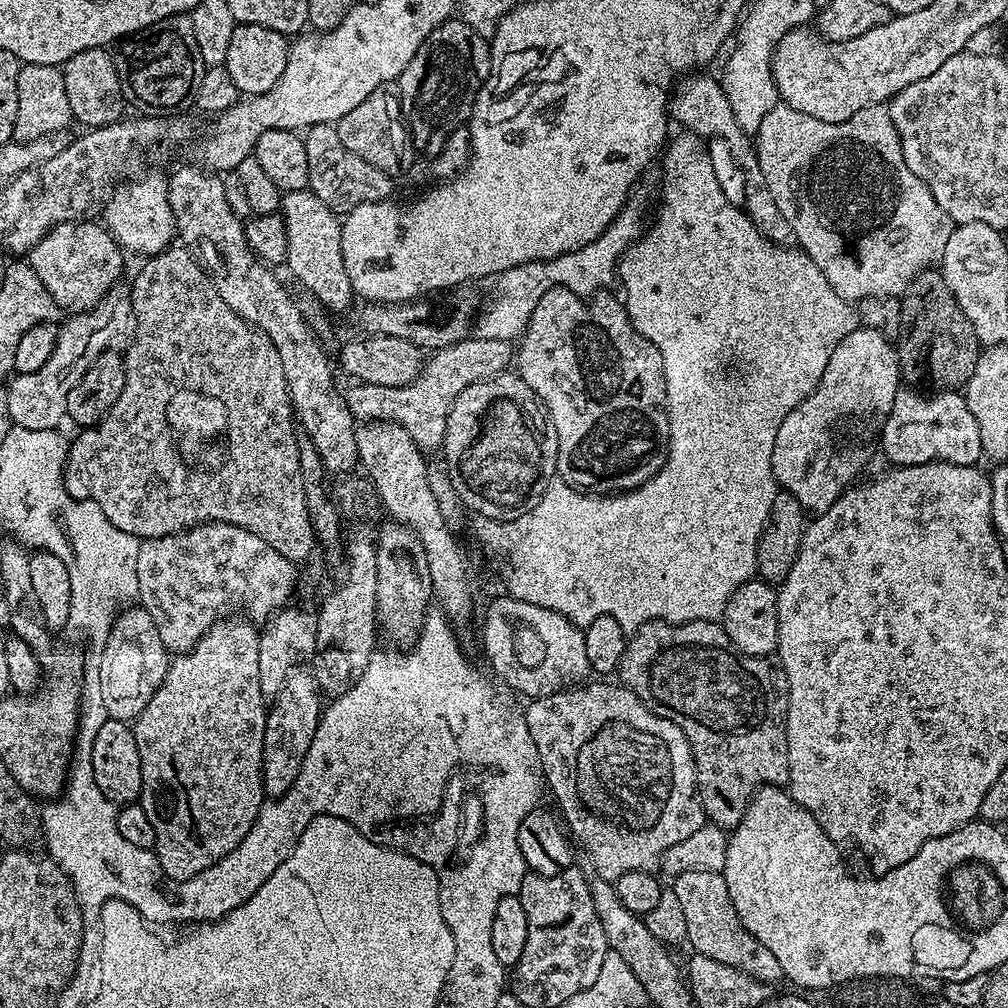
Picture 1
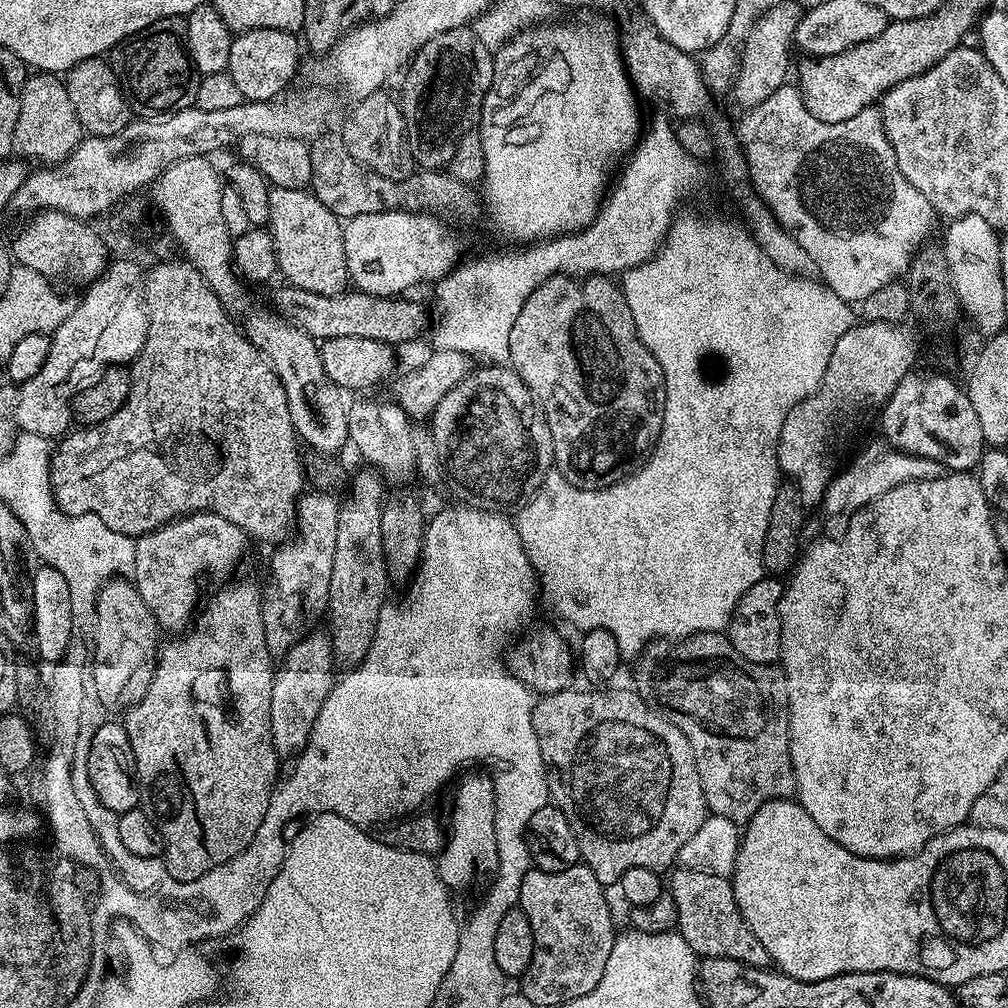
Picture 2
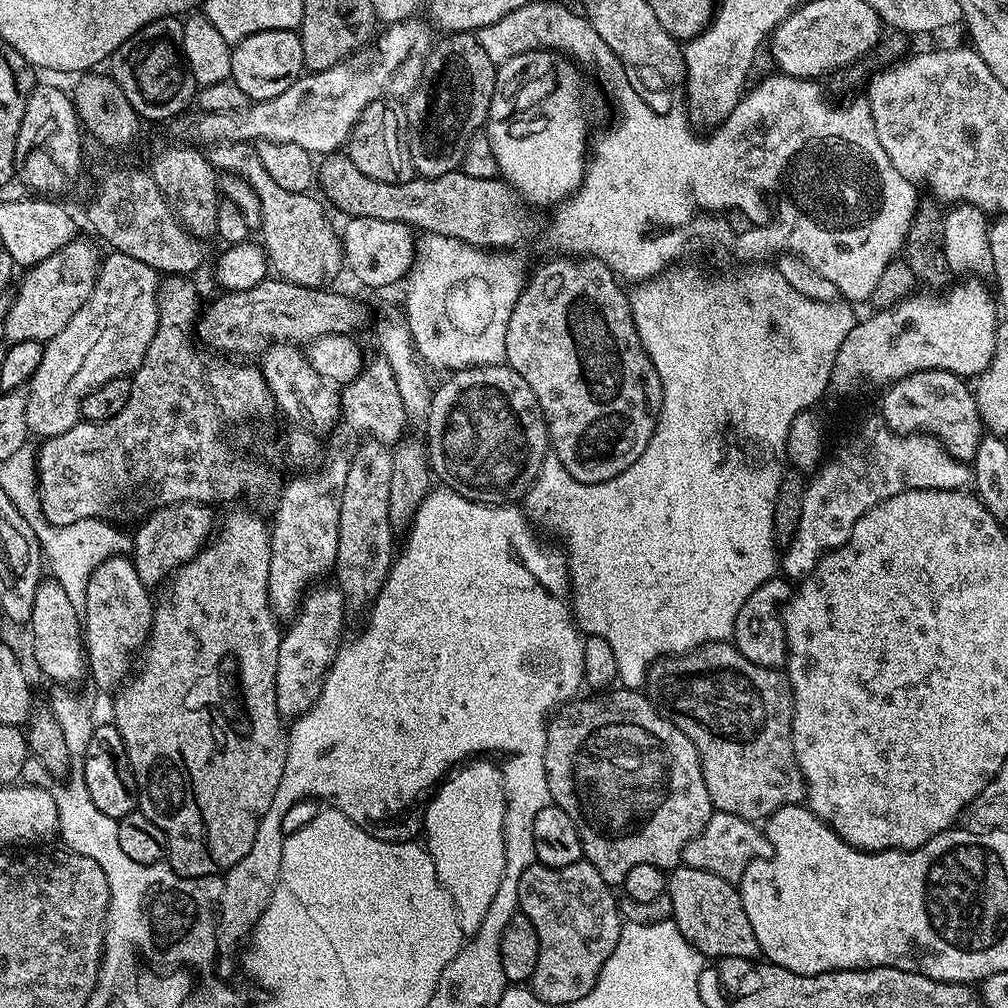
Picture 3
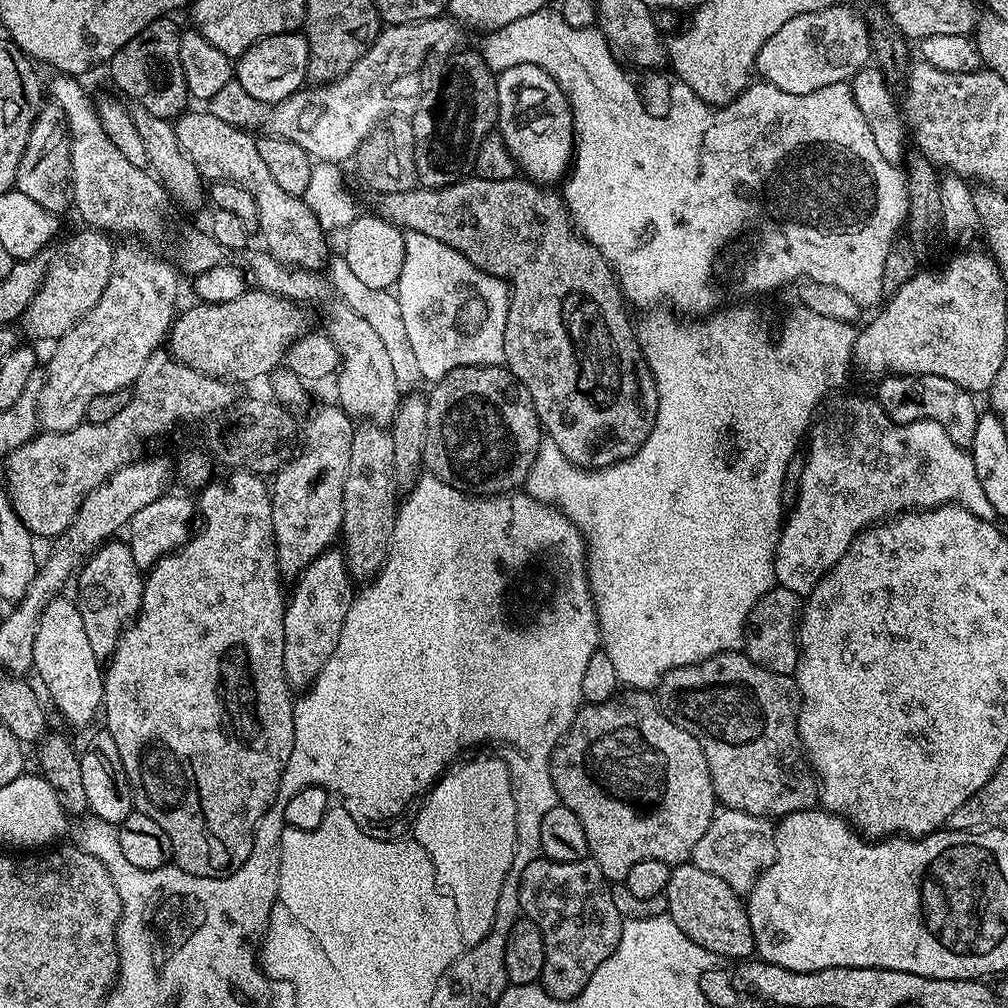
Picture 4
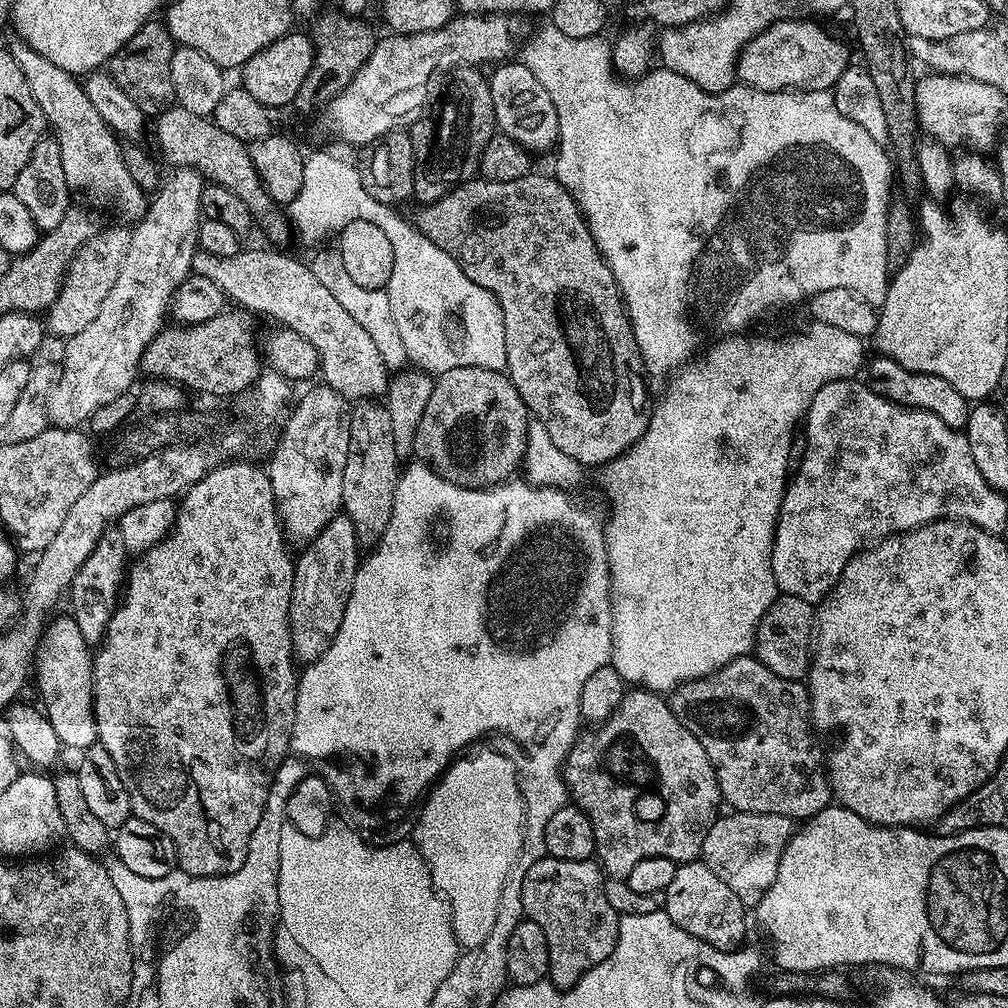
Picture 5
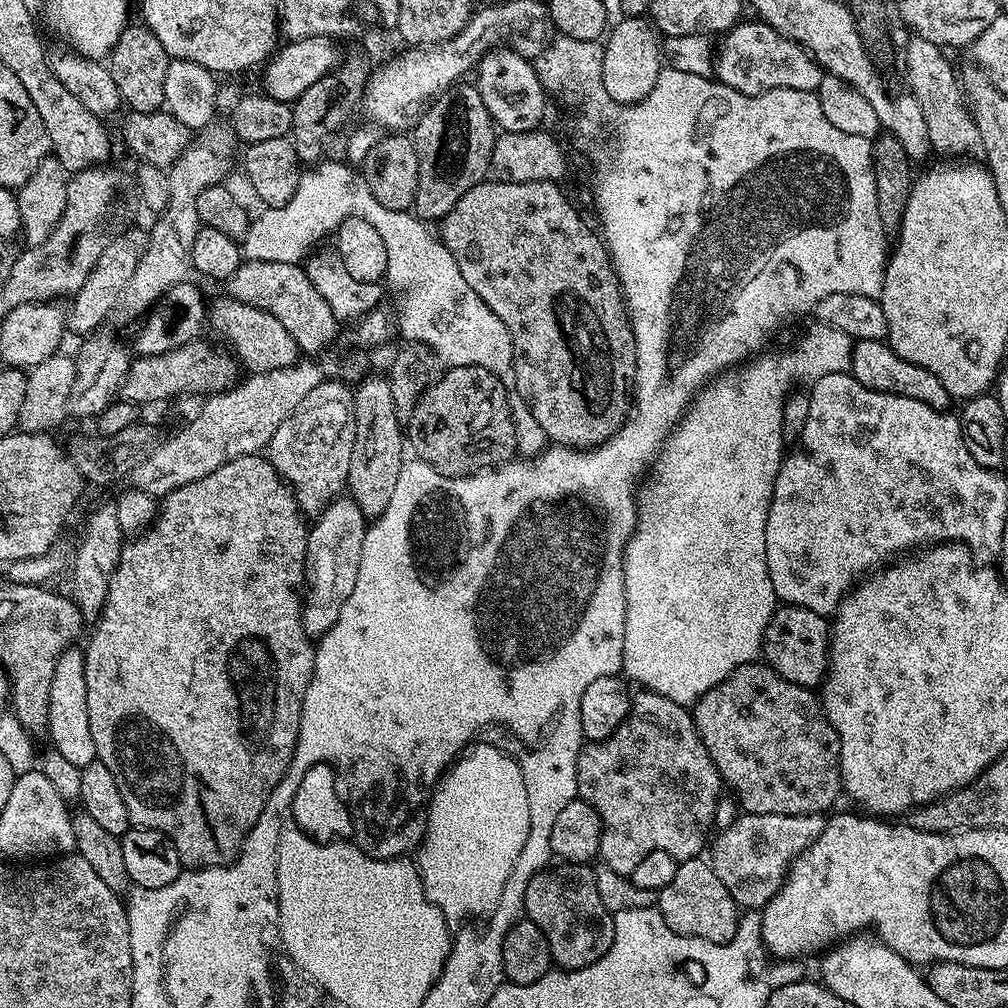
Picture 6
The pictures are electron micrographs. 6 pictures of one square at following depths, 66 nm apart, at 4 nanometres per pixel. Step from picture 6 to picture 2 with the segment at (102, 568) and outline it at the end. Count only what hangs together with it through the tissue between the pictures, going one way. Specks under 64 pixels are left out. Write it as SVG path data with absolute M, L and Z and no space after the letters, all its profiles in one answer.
M113 578L103 584L96 596L96 649L92 655L94 683L98 686L98 698L102 698L105 709L133 708L146 690L150 690L150 682L156 673L158 663L158 643L156 644L158 625L150 606L142 602L142 594L138 594L135 583L128 578Z

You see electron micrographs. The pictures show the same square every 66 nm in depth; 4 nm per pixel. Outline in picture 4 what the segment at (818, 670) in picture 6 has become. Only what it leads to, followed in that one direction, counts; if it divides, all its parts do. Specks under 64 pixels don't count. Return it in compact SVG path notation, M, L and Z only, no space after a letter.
M779 586L771 588L750 610L748 621L744 627L744 643L742 651L758 666L770 670L774 674L792 676L796 671L796 663L800 657L800 641L798 639L798 621L802 611L802 597L794 590L786 590Z

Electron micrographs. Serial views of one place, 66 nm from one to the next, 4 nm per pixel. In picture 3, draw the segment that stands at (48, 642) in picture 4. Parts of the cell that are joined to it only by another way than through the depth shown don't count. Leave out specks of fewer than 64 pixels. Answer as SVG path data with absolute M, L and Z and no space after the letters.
M41 579L34 594L34 608L30 621L32 628L32 656L36 664L49 676L56 686L72 686L75 680L85 679L86 653L84 650L84 630L82 612L70 602L70 594L62 590L58 581Z

